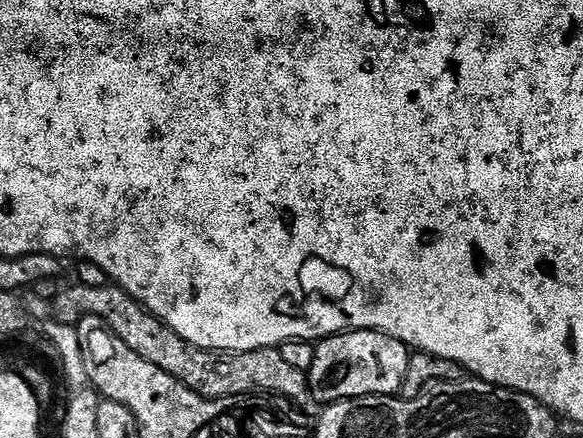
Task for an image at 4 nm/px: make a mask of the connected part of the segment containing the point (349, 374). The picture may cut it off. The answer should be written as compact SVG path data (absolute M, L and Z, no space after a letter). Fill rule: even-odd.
M344 331L341 335L330 335L328 339L320 339L315 343L315 356L313 357L313 365L311 370L307 372L307 386L309 395L312 400L316 399L319 405L330 405L339 403L342 399L360 399L366 395L394 395L398 396L403 390L403 382L407 376L409 369L409 361L411 360L412 352L409 350L406 343L399 339L389 337L383 331Z

